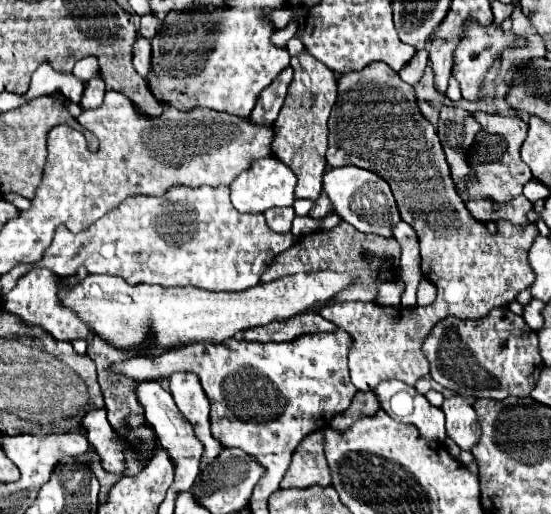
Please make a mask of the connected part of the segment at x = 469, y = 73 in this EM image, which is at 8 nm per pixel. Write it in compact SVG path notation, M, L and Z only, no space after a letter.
M467 20L463 32L459 34L459 44L453 52L453 76L457 78L461 86L461 94L465 100L477 102L483 98L483 84L485 84L485 74L493 66L495 60L501 60L501 54L505 48L515 48L515 46L525 46L527 42L517 36L513 30L505 30L501 24L489 24L481 26L475 20Z

